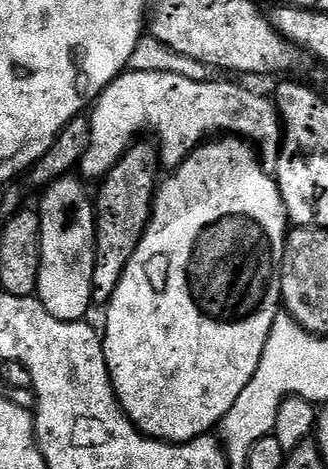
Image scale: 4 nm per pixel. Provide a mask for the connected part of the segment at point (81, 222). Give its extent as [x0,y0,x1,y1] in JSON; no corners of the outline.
[37,175,95,321]

